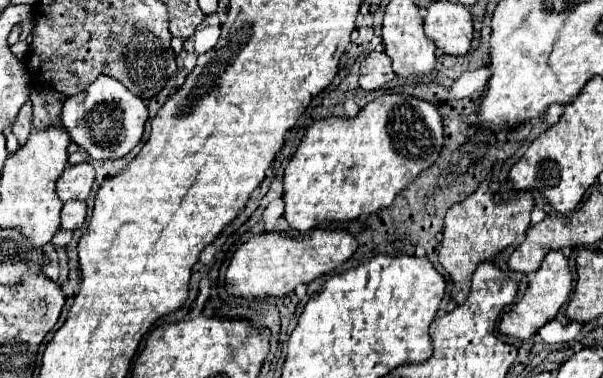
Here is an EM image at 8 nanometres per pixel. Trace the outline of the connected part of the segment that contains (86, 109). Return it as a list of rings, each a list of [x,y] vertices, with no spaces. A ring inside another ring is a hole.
[[[99,75],[83,93],[67,97],[61,109],[61,125],[69,137],[93,159],[125,157],[143,137],[147,123],[147,107],[123,83],[113,77]]]

